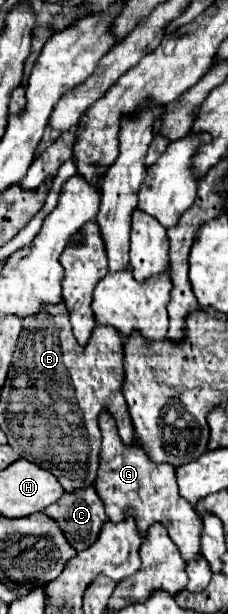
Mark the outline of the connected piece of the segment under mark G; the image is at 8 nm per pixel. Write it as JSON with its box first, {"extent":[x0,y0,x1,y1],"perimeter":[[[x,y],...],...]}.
{"extent":[95,411,201,563],"perimeter":[[[105,411],[99,417],[99,427],[103,433],[103,445],[95,489],[105,505],[109,519],[123,521],[127,517],[127,511],[133,509],[133,519],[137,523],[141,537],[147,535],[147,527],[151,527],[153,523],[163,523],[185,563],[197,559],[201,555],[201,519],[195,513],[193,505],[179,495],[175,469],[167,463],[163,465],[153,463],[139,443],[123,445],[123,441],[117,435],[115,419]]]}

